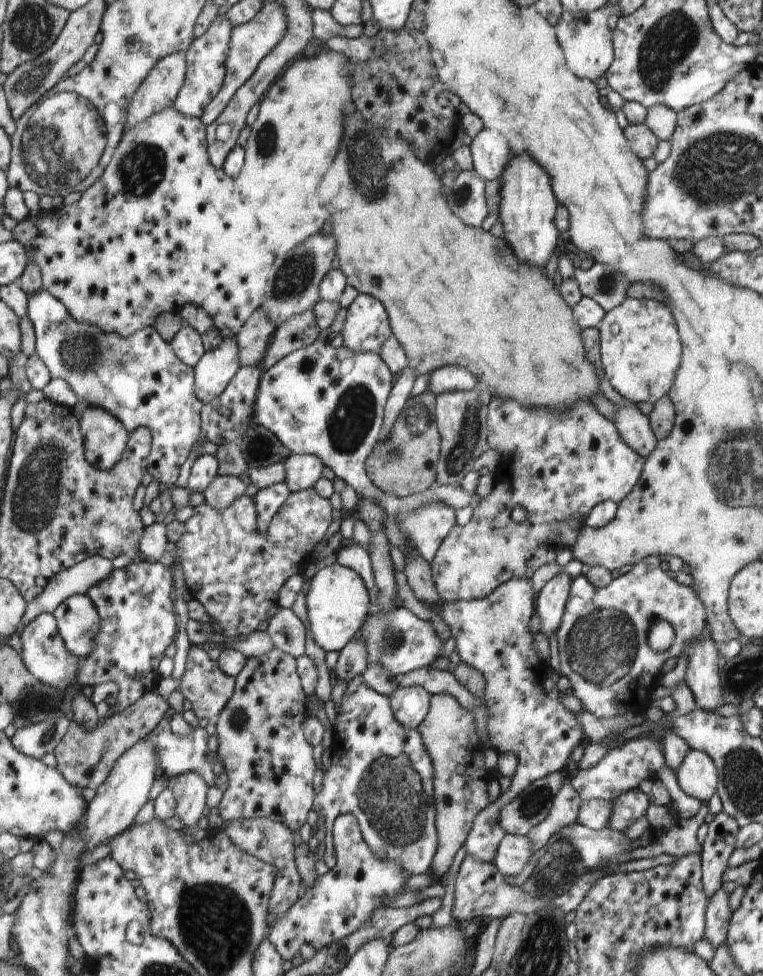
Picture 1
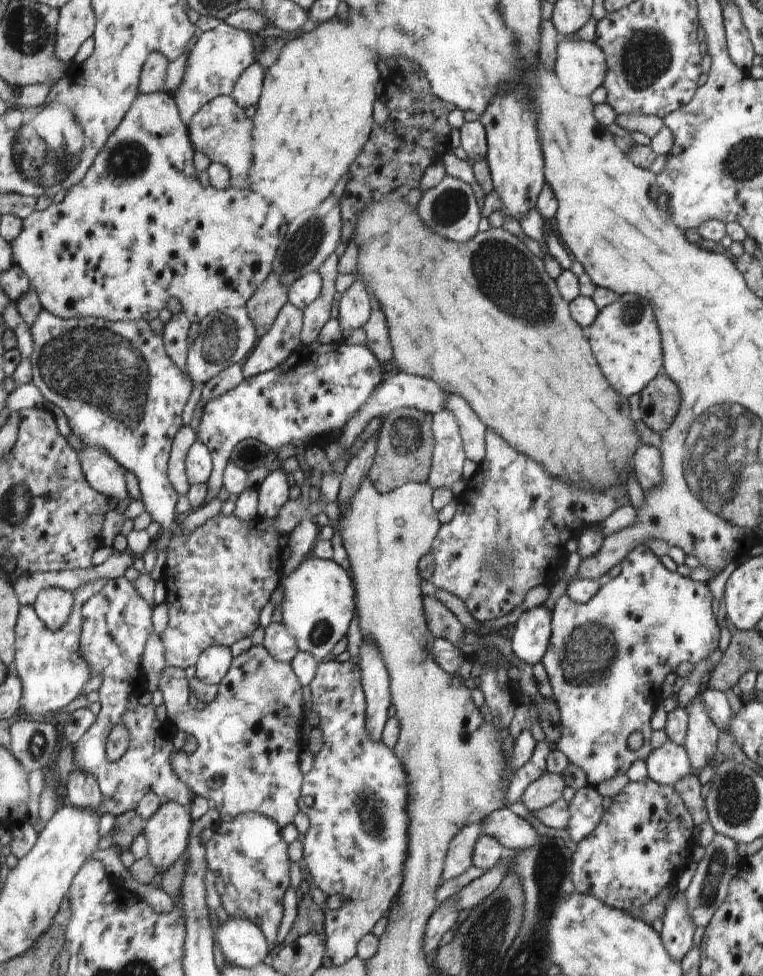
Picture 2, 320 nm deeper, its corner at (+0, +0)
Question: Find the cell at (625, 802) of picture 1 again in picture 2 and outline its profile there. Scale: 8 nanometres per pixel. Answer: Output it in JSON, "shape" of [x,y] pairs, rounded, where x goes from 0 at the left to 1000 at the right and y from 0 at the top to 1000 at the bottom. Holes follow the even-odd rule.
{"shape":[[[841,557],[828,563],[813,580],[813,588],[788,600],[768,619],[755,618],[744,610],[731,613],[722,625],[721,662],[709,677],[735,734],[737,752],[729,766],[747,782],[765,789],[772,802],[754,810],[744,823],[748,840],[742,852],[755,864],[782,847],[792,832],[789,817],[779,804],[819,793],[832,779],[845,780],[852,775],[856,767],[852,736],[857,725],[870,718],[865,709],[868,695],[883,689],[894,678],[911,681],[942,664],[941,648],[945,645],[936,635],[933,609],[925,598],[894,592],[887,586],[875,586],[857,567]],[[828,750],[839,750],[843,754],[843,763],[835,769],[826,768],[820,761]]]}

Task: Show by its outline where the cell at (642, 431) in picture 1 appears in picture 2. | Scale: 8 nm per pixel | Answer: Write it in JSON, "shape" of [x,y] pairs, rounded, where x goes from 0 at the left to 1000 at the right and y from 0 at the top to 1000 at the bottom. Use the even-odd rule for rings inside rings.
{"shape":[[[840,455],[834,460],[828,478],[844,504],[862,500],[869,495],[868,470],[864,459]]]}

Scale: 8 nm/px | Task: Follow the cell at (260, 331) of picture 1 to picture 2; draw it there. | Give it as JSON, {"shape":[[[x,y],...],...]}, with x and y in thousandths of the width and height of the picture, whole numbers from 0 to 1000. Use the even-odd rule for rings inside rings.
{"shape":[[[359,278],[350,284],[341,296],[321,313],[328,328],[333,331],[337,343],[343,345],[356,334],[367,316],[375,311],[375,295]]]}

